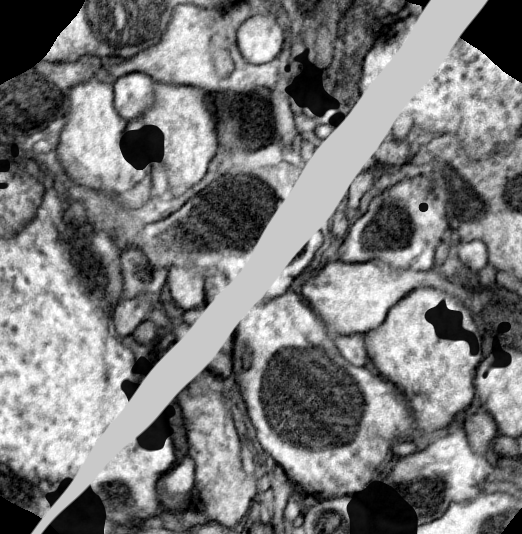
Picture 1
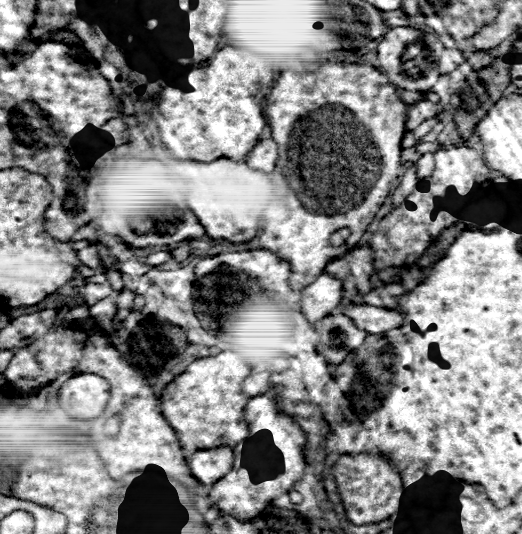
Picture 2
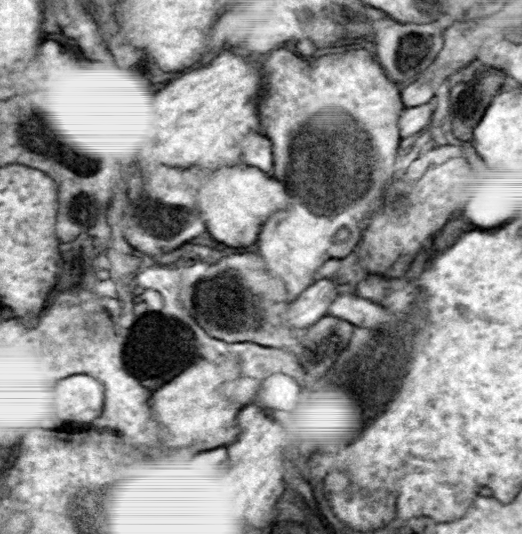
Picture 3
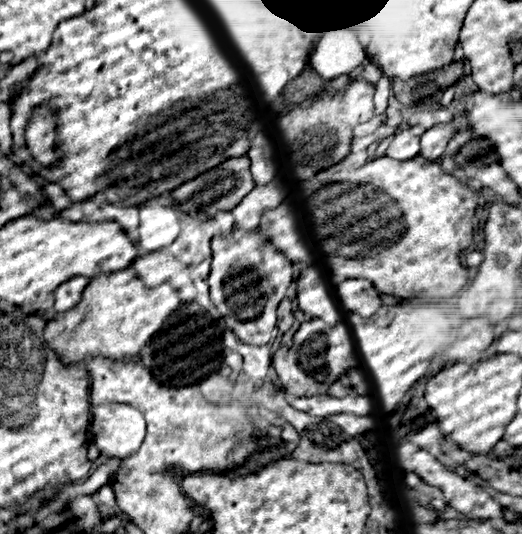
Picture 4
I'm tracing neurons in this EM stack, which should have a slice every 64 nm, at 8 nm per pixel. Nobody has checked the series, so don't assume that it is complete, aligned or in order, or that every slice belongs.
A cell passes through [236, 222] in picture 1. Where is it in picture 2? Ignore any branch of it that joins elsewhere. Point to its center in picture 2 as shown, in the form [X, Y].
[239, 297]

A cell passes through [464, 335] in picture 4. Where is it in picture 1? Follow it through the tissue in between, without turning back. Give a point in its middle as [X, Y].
[479, 429]

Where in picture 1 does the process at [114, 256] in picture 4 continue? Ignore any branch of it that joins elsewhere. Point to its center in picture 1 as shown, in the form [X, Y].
[89, 149]

